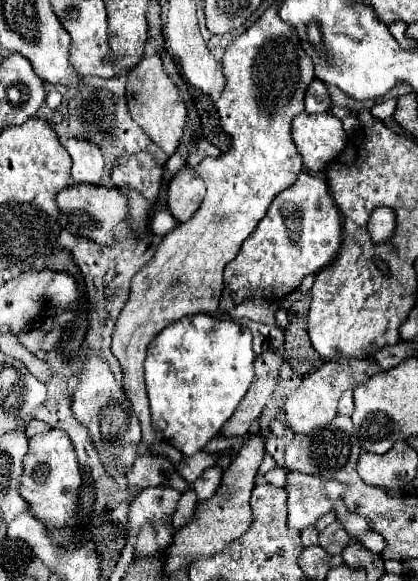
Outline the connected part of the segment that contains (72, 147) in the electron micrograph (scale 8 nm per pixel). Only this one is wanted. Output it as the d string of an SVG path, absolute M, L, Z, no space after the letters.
M66 139L64 149L72 157L71 176L74 183L92 183L98 185L104 169L104 159L100 149L86 139Z

